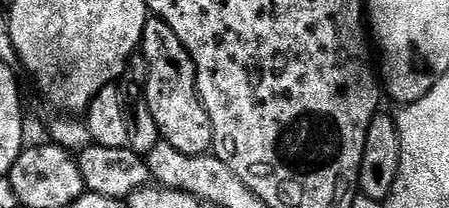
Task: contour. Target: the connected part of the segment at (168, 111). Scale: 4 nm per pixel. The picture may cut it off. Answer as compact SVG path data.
M150 17L143 28L139 53L147 60L149 79L145 89L145 99L151 108L151 116L155 116L155 124L159 124L161 136L164 142L171 144L171 148L179 148L187 156L199 156L207 154L213 148L213 129L211 120L207 116L207 108L203 108L201 98L197 94L197 69L179 36L167 28L167 24L161 18Z

